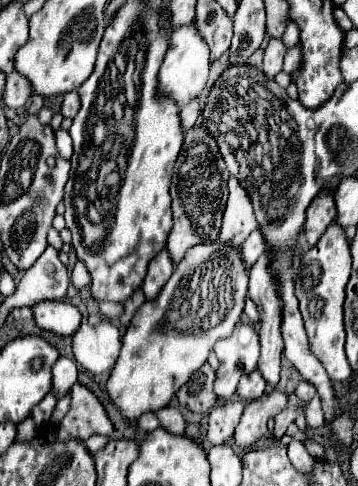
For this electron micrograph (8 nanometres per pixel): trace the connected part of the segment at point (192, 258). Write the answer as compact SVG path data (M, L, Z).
M217 240L209 244L195 244L185 252L183 260L175 264L175 272L161 288L159 296L155 300L147 300L141 306L141 310L137 310L123 336L121 354L109 376L107 392L111 400L121 408L121 414L125 418L135 420L143 412L153 412L159 410L161 406L167 406L171 396L191 378L191 374L201 364L207 362L207 356L213 350L215 342L229 338L233 334L243 314L247 284L249 272L237 246L221 244Z

